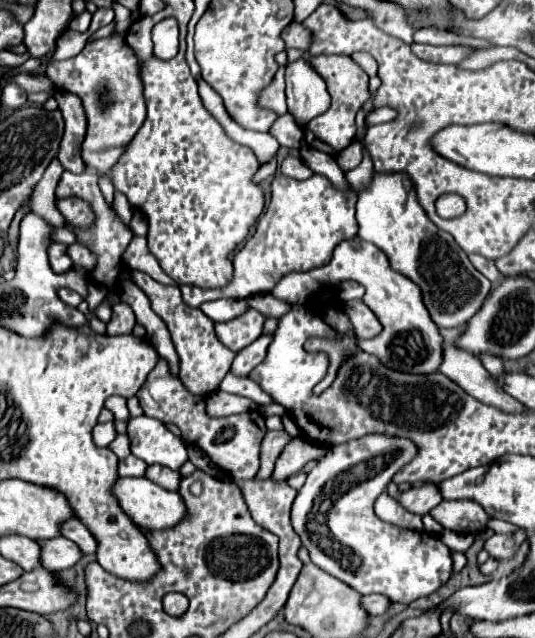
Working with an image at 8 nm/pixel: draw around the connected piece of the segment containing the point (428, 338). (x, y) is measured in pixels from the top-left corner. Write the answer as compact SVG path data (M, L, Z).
M350 238L342 240L340 246L334 248L334 256L328 262L328 266L310 270L310 272L292 272L284 276L272 294L288 304L304 304L308 302L322 286L326 284L338 284L342 280L354 280L366 288L364 302L370 306L370 310L378 316L384 330L370 340L362 340L356 337L358 346L368 352L376 354L386 366L392 366L400 372L410 374L430 374L436 372L442 358L442 336L436 328L436 324L430 320L430 314L422 302L420 288L406 278L404 274L398 274L392 270L386 254L362 238Z

